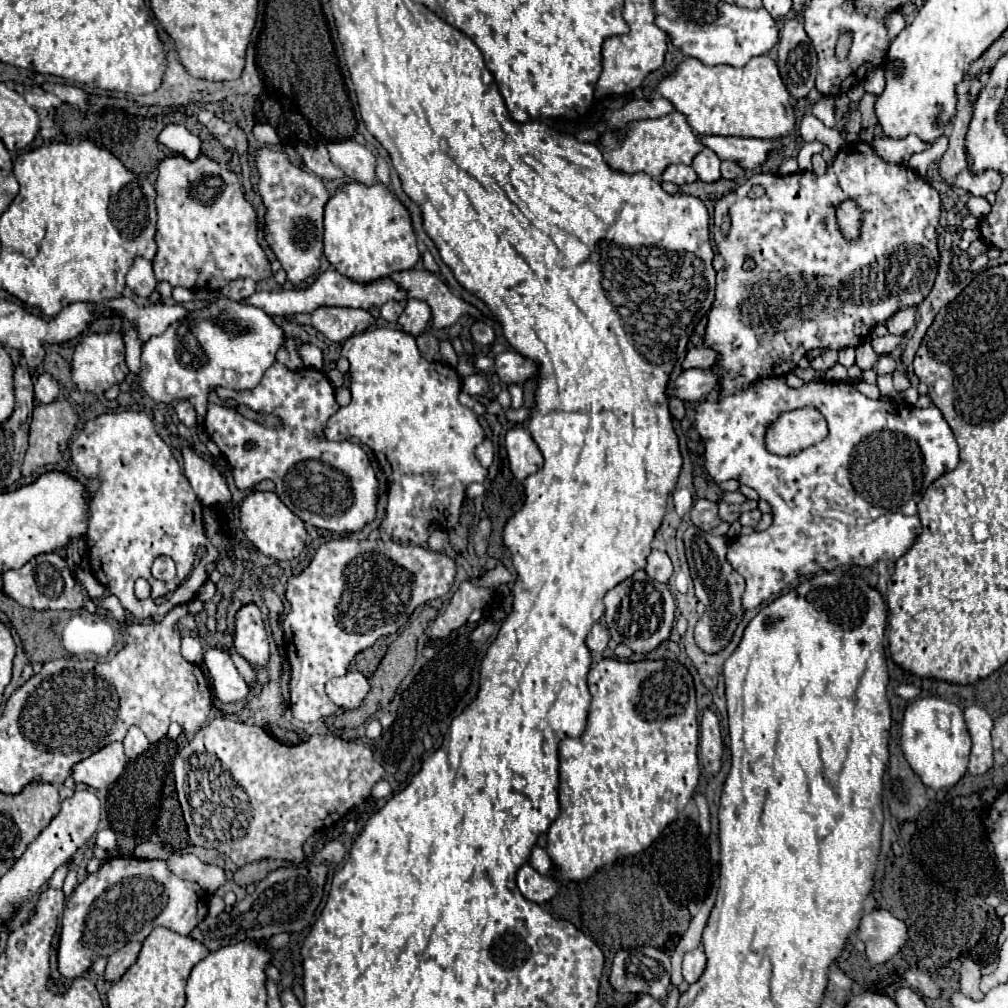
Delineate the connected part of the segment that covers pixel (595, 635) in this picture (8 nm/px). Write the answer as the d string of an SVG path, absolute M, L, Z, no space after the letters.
M596 623L586 637L586 645L590 651L604 651L608 645L608 629L604 623Z

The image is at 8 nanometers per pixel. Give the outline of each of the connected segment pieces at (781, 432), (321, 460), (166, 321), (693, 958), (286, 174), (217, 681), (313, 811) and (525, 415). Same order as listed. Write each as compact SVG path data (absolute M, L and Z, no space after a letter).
M812 407L782 413L766 433L766 449L776 455L796 455L828 435L826 419Z
M274 363L262 377L262 381L250 391L232 391L232 389L216 389L220 401L234 401L244 407L244 413L236 407L226 405L208 405L208 413L204 419L204 429L208 437L218 445L222 455L228 459L234 483L238 489L252 489L256 483L270 479L276 485L276 495L280 501L298 515L304 523L314 525L318 529L350 533L360 531L366 523L376 517L376 491L378 481L376 473L368 461L368 455L350 441L328 441L324 437L324 427L328 419L338 411L338 403L334 399L334 389L328 377L316 369L300 369L290 371L280 363Z
M128 297L112 299L108 303L112 311L118 311L122 317L126 317L138 331L140 341L148 341L154 335L160 335L168 329L170 323L186 317L186 309L178 303L154 303L140 307L136 301Z
M698 947L694 951L686 951L684 959L682 959L682 975L688 983L698 981L698 977L704 973L706 969L706 955L704 951Z
M269 147L257 150L255 154L256 169L260 175L258 193L262 197L262 203L266 207L266 223L264 223L264 239L274 251L276 259L282 263L282 269L286 271L286 279L294 285L304 283L308 277L312 277L320 267L322 257L322 237L324 237L324 207L330 199L330 193L322 179L318 175L312 175L300 167L294 167L284 151L274 151Z
M214 647L206 649L204 661L210 671L214 693L220 703L230 705L230 703L240 703L246 699L248 685L244 683L244 679L236 671L236 667L226 651L220 651Z
M214 717L174 761L176 793L192 845L216 849L228 855L238 867L266 857L300 863L304 859L302 845L306 837L322 827L334 825L350 809L364 803L372 787L382 779L382 773L382 765L372 757L366 745L332 735L312 735L304 743L284 745L262 727L240 723L230 717Z
M522 407L517 410L509 409L506 412L506 417L510 422L522 423L523 421L529 420L530 411L532 413L532 409L526 407Z

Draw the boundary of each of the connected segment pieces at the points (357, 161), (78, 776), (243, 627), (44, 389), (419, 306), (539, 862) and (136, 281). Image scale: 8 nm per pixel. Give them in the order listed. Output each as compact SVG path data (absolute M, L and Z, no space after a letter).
M352 139L328 143L326 147L332 163L346 173L348 181L358 181L364 185L376 183L376 155L370 149Z
M110 743L98 753L74 765L72 777L78 785L86 785L90 789L106 789L124 773L128 765L128 757L124 755L122 743Z
M246 605L236 615L234 649L252 667L268 667L268 635L264 629L262 613L256 605Z
M42 373L34 383L34 397L38 403L52 403L58 397L58 383L50 373Z
M408 299L408 301L410 303L406 303L404 313L400 315L398 323L400 323L404 333L418 337L430 321L430 307L424 301L418 301L418 299Z
M534 847L532 855L530 855L530 865L540 873L540 875L552 875L552 863L550 857L546 855L546 851L542 847Z
M136 257L130 271L126 273L126 285L138 295L138 297L148 297L154 287L156 287L156 277L152 271L152 261L144 257Z

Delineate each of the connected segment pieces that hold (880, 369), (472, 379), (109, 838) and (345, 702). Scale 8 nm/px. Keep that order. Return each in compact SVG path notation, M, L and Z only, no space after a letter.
M891 355L879 356L875 371L878 375L892 374L897 368L897 363Z
M470 375L466 379L462 379L462 391L468 395L484 395L484 391L488 391L488 381L484 375Z
M100 829L96 833L96 845L106 849L106 851L116 851L118 849L118 841L116 841L116 833L112 829Z
M348 671L344 677L326 683L328 697L344 711L358 709L370 691L368 679L360 671Z

